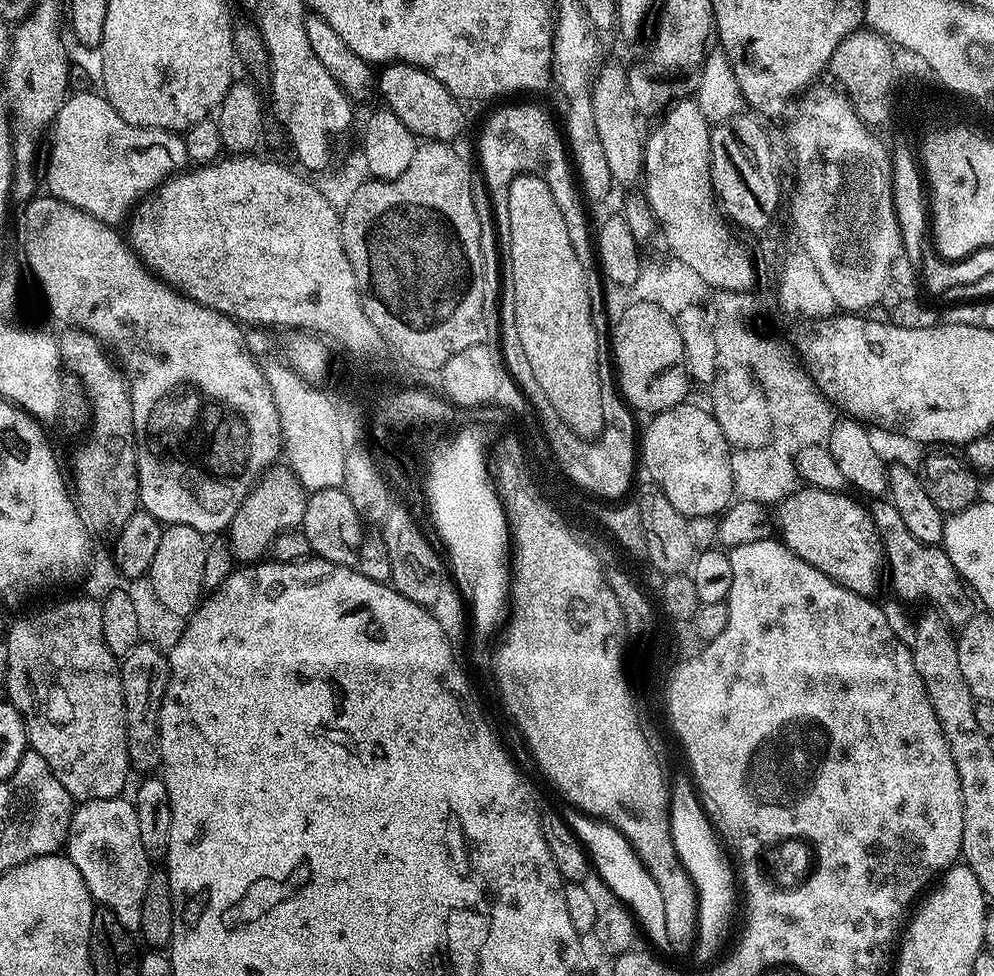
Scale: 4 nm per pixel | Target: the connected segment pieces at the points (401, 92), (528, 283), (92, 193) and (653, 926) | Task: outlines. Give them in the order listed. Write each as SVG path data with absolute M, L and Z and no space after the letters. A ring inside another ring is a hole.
M389 64L379 73L378 96L385 100L387 111L398 114L409 130L424 142L452 142L464 124L461 101L428 72L412 64Z
M521 174L508 183L506 221L508 220L508 260L512 263L512 316L516 337L522 346L524 360L540 387L540 396L556 404L556 408L575 428L588 438L596 438L604 431L604 419L593 360L595 344L592 329L592 293L582 262L570 242L562 210L556 195L540 176Z
M94 90L71 93L53 120L52 130L48 173L44 176L48 183L47 195L98 218L104 224L123 225L145 196L153 195L165 180L177 175L188 162L181 135L163 128L136 127L126 122L108 100Z
M572 805L561 807L560 813L569 829L584 844L593 869L609 886L613 895L625 907L631 909L637 919L637 925L647 938L660 950L671 949L666 931L666 912L663 909L662 894L644 864L638 858L636 851L630 846L627 838L616 827L610 826L604 820L589 816ZM564 807L564 808L563 808Z

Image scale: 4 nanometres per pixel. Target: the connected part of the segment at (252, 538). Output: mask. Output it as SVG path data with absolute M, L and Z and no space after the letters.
M276 462L264 468L245 493L240 505L236 507L234 518L227 529L226 539L232 549L233 557L240 562L259 561L263 557L260 555L263 552L265 555L269 551L276 533L300 528L302 518L306 514L308 498L309 493L287 463Z

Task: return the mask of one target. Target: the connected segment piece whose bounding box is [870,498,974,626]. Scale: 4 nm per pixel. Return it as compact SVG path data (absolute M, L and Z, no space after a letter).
M876 498L871 501L870 511L876 529L880 531L880 541L884 544L884 558L887 575L892 575L892 588L904 600L928 599L929 605L943 612L944 619L953 626L963 626L974 615L970 589L963 578L954 570L954 562L944 553L943 547L923 544L914 538L899 518L898 510L888 498Z

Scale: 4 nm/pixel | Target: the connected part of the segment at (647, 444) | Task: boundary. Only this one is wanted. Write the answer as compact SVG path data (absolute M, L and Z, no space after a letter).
M685 402L674 406L665 412L655 413L648 424L648 429L642 432L642 468L649 472L651 483L656 484L670 498L674 510L682 515L719 517L729 504L733 503L734 493L732 481L734 479L734 460L728 457L730 445L723 436L711 411L707 407L699 408L693 402Z

